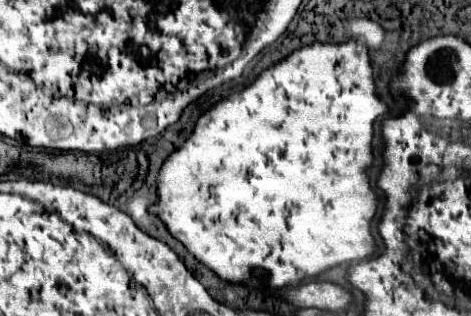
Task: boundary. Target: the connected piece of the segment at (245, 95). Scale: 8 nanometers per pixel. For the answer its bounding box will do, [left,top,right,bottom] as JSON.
[149,41,388,287]

